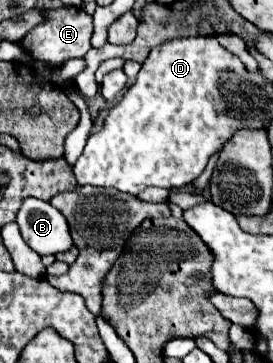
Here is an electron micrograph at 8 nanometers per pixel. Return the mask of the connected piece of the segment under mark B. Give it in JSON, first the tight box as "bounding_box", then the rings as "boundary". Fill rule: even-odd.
{"bounding_box":[16,197,72,255],"boundary":[[[34,197],[24,199],[16,223],[26,245],[38,255],[56,255],[72,247],[66,217],[46,201]]]}

